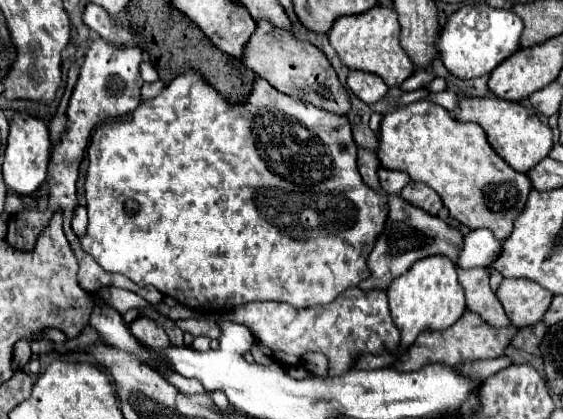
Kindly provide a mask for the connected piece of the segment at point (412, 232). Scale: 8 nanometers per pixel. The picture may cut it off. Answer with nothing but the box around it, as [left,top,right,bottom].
[359,195,463,291]

